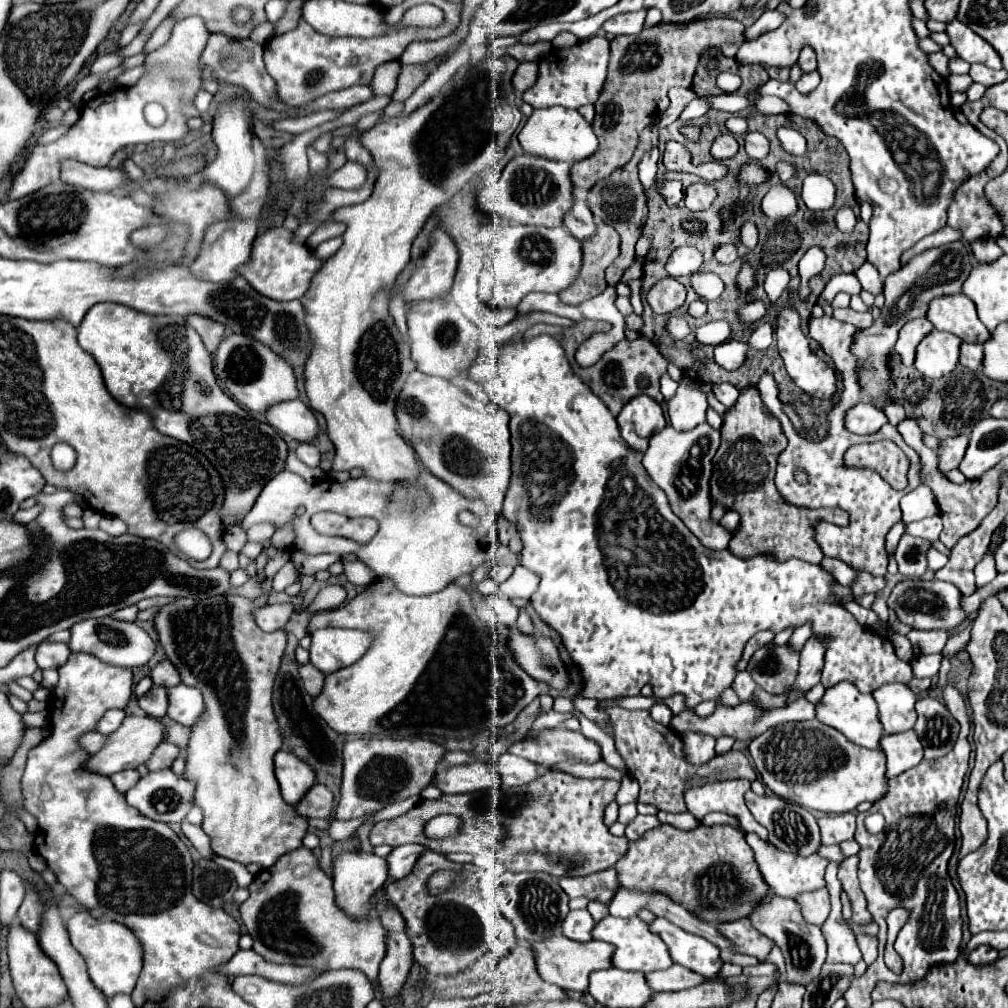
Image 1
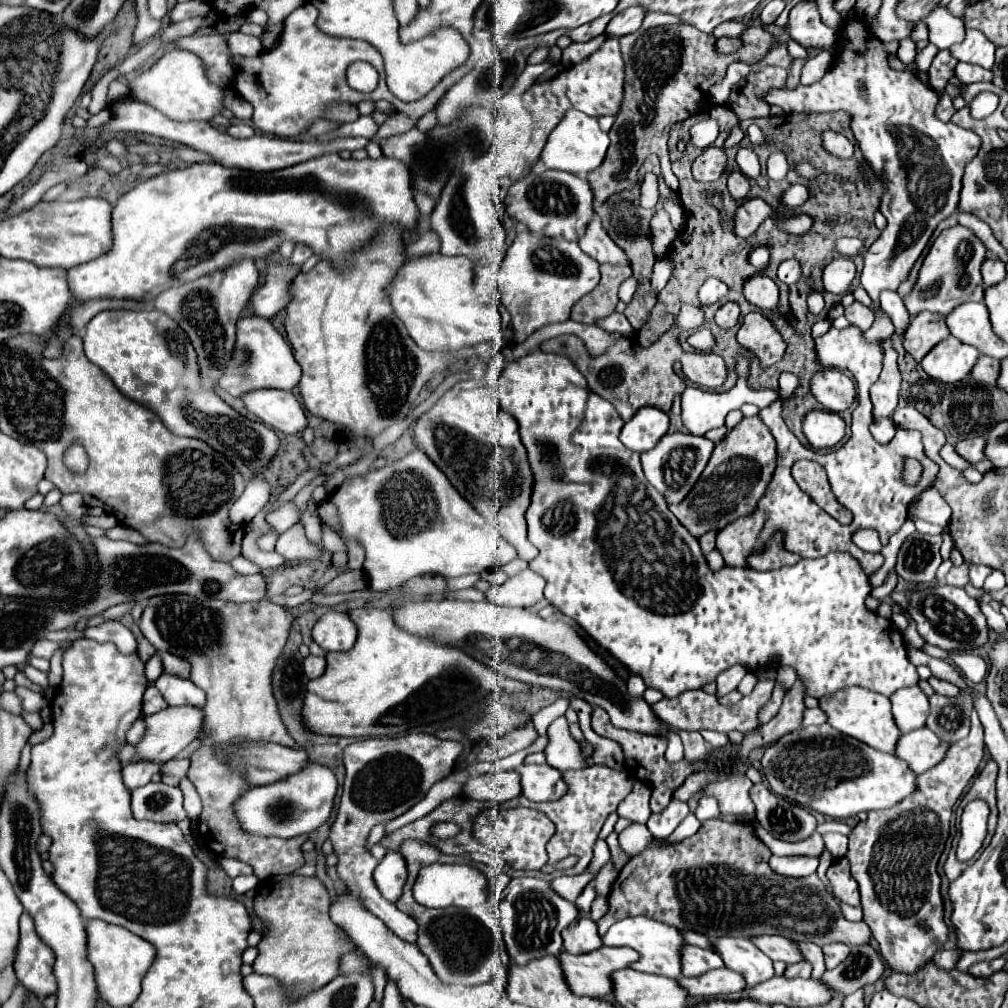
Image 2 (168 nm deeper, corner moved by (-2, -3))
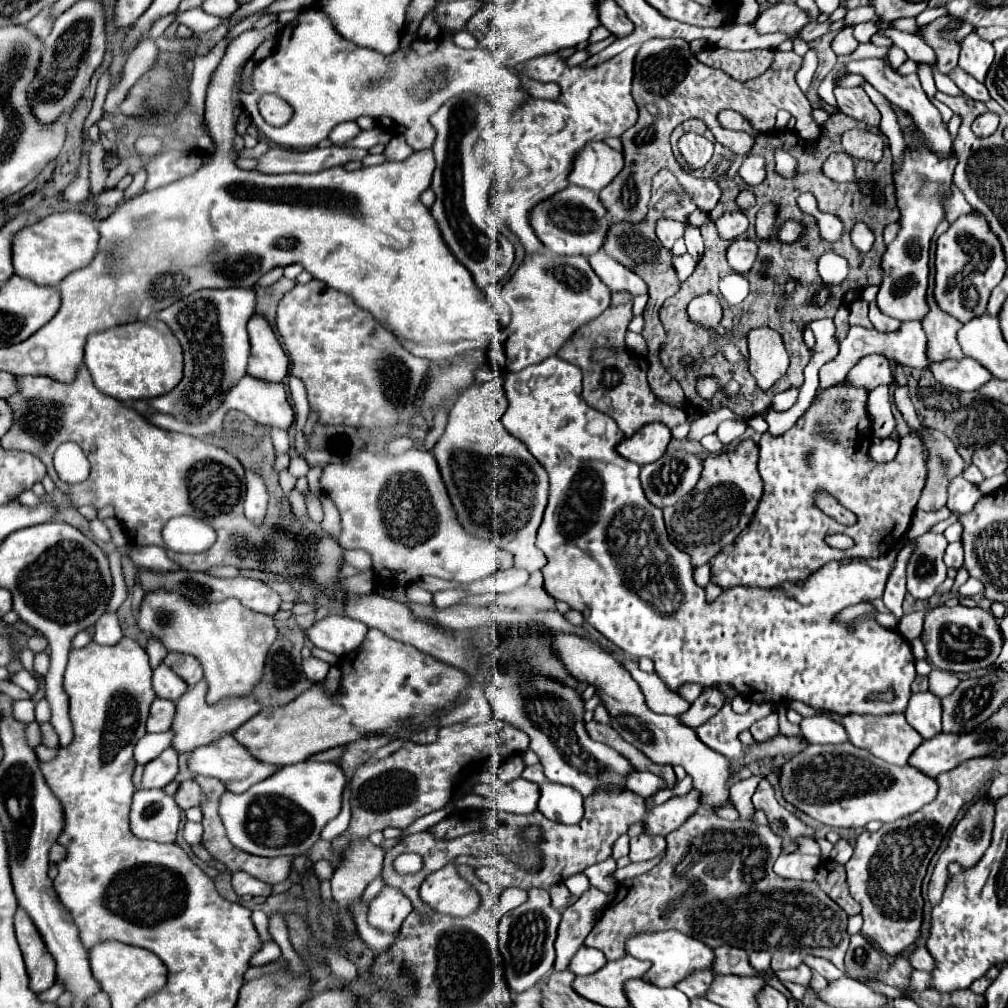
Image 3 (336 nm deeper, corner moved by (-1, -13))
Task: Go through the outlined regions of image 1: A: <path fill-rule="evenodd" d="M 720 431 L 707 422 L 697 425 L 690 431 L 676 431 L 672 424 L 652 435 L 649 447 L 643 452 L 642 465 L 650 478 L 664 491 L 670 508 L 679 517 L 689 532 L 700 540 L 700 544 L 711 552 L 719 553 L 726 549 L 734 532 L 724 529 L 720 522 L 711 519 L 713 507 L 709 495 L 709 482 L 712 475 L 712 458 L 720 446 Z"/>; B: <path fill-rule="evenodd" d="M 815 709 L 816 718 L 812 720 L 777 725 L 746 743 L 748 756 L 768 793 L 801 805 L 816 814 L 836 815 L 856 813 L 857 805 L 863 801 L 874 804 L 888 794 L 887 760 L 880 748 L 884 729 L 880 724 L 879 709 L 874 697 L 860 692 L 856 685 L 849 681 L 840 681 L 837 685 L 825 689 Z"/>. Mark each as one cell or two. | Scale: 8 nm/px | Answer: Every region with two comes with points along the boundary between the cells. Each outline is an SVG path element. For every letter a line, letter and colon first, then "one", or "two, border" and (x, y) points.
A: one
B: two, border (815, 718), (838, 729), (855, 744), (860, 744), (867, 748), (879, 748)

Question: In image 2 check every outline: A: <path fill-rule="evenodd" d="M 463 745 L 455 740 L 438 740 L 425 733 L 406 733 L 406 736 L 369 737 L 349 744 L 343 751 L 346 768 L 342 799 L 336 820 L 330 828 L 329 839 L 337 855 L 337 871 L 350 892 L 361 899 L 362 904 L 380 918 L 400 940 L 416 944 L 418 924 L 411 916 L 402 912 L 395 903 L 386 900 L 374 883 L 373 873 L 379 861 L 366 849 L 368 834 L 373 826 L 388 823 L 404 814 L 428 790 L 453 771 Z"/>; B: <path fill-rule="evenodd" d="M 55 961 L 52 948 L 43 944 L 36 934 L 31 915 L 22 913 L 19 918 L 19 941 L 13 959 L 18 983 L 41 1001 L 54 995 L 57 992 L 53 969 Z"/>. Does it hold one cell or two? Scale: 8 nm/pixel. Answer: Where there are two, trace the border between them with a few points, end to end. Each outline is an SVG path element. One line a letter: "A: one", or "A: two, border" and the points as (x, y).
A: one
B: one

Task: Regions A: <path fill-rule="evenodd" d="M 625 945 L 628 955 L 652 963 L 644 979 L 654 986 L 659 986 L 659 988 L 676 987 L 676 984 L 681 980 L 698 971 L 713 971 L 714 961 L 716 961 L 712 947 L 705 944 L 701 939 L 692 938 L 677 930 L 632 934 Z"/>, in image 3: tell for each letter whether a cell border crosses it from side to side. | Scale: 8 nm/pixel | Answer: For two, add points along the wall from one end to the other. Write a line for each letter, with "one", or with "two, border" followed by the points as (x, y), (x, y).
A: one

